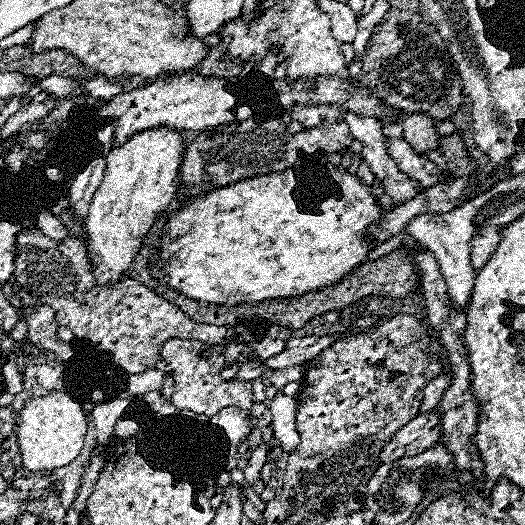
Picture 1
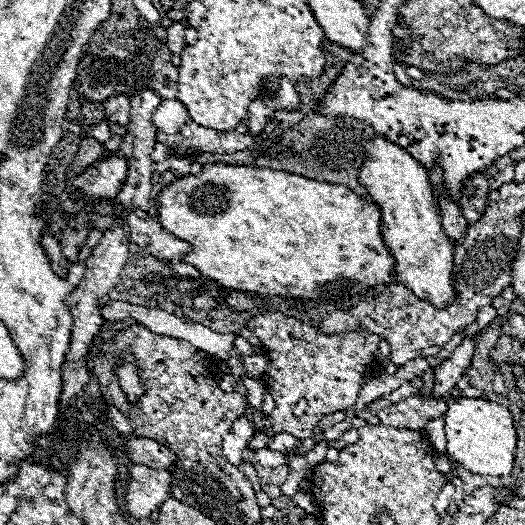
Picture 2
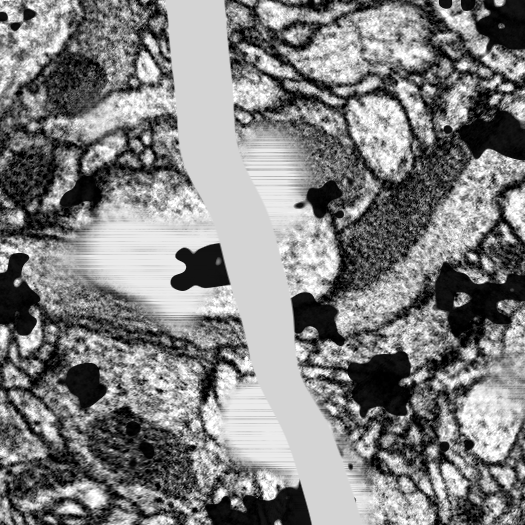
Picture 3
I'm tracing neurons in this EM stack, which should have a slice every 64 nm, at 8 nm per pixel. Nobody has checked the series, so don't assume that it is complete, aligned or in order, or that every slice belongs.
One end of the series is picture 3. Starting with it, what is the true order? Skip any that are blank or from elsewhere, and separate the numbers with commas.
3, 1, 2

